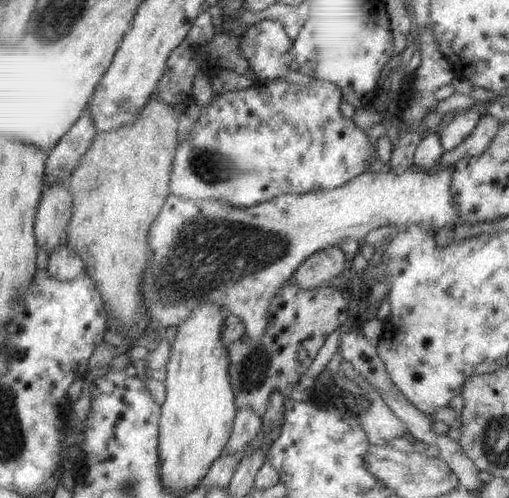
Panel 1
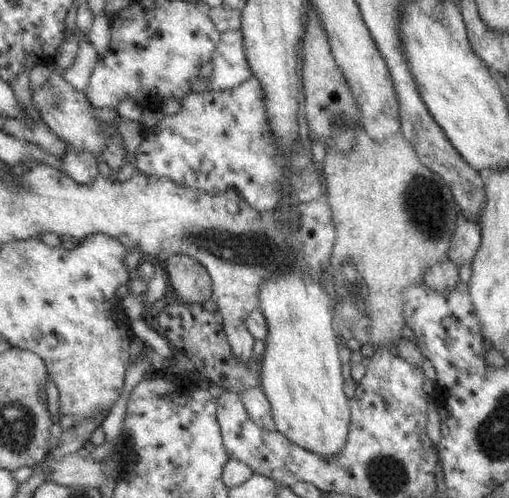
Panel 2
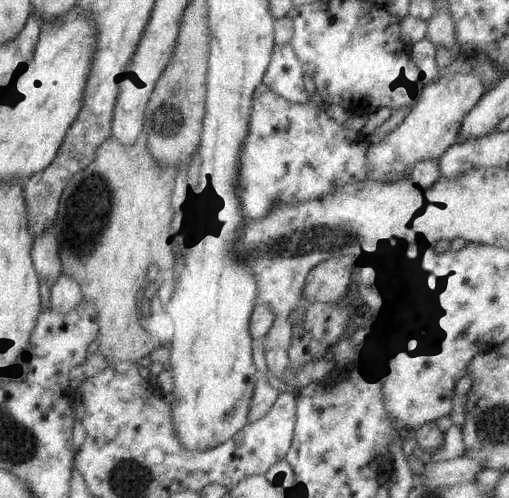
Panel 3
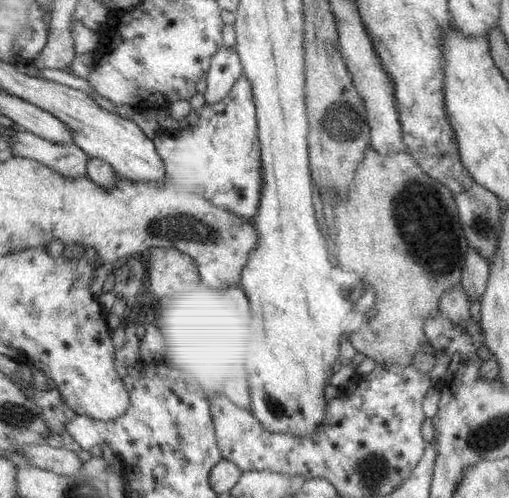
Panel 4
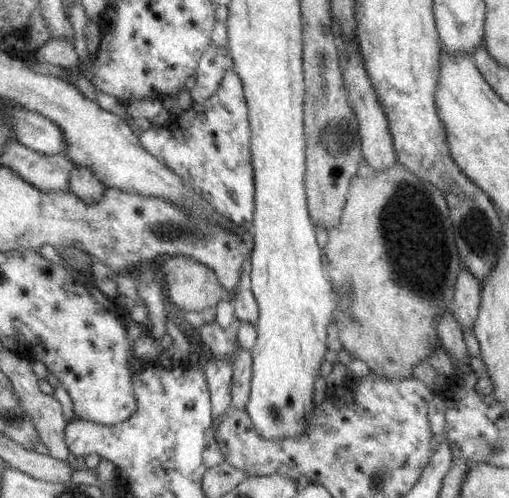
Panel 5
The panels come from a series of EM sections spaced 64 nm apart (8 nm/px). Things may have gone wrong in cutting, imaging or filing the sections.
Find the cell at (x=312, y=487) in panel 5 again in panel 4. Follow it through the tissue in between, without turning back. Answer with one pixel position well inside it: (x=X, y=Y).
(x=317, y=494)

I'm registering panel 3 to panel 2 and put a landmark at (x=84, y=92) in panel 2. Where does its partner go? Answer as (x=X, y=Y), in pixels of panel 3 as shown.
(x=423, y=91)

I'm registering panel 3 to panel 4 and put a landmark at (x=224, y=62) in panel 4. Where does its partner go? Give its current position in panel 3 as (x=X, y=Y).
(x=288, y=67)

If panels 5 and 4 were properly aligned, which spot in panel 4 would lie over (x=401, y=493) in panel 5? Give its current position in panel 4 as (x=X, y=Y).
(x=392, y=482)

